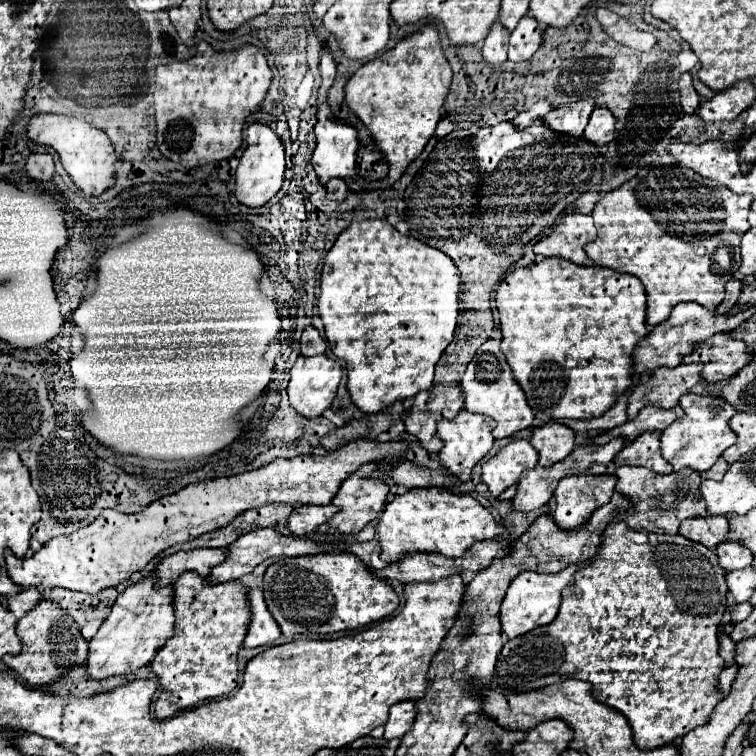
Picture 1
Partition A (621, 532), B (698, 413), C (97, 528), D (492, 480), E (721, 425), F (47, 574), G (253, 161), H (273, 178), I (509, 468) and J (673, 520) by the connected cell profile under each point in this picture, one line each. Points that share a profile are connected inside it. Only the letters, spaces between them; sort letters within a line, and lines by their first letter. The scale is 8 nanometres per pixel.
A
B E
C F
D I
G H
J

